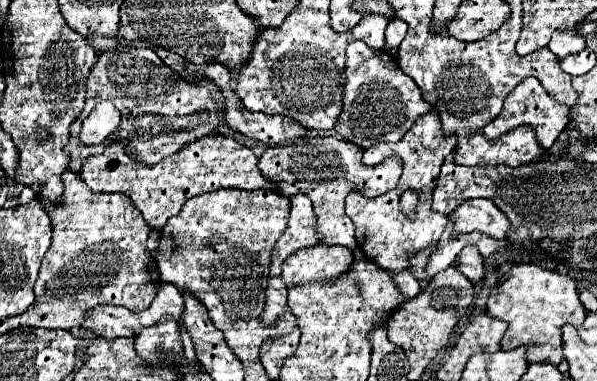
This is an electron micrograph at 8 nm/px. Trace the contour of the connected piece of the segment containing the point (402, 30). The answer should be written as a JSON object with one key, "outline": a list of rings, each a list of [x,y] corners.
{"outline":[[[398,18],[396,20],[390,20],[390,24],[386,28],[386,44],[390,48],[398,48],[400,42],[404,40],[404,36],[406,36],[406,30],[408,30],[408,24],[406,22],[402,22]]]}

